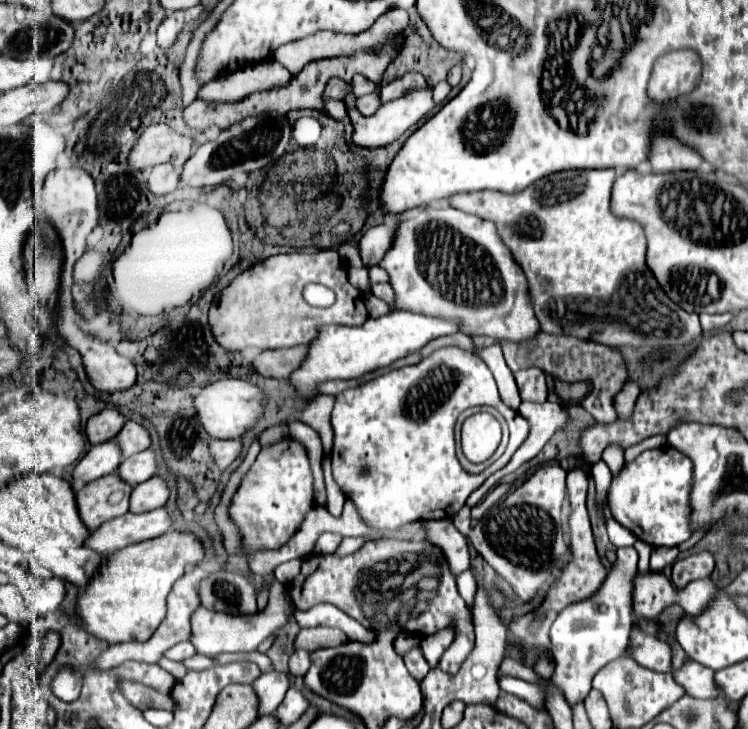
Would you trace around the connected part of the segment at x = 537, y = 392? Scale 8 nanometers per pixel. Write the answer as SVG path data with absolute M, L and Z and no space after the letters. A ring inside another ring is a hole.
M532 367L532 369L522 369L514 373L518 389L520 389L520 397L522 401L536 401L542 403L548 397L548 387L546 387L546 375Z

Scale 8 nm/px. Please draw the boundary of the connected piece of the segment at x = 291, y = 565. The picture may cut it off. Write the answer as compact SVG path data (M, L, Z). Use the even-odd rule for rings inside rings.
M294 559L294 561L288 561L288 563L282 563L274 569L274 577L280 581L280 583L290 583L298 571L300 571L300 559Z

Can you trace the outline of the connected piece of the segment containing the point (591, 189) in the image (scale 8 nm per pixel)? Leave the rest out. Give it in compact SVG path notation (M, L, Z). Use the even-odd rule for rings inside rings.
M614 169L560 171L514 195L500 191L458 193L450 197L450 205L496 221L500 237L526 273L536 317L546 333L592 339L608 347L664 347L690 343L702 329L708 333L726 327L732 319L730 313L702 313L700 327L698 315L682 311L660 289L646 265L644 227L610 213L614 179ZM588 299L600 299L596 311Z

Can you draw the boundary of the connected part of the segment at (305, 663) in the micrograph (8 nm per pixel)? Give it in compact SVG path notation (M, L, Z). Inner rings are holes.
M298 649L292 657L290 657L290 675L304 675L310 669L310 655L312 651L306 649Z

